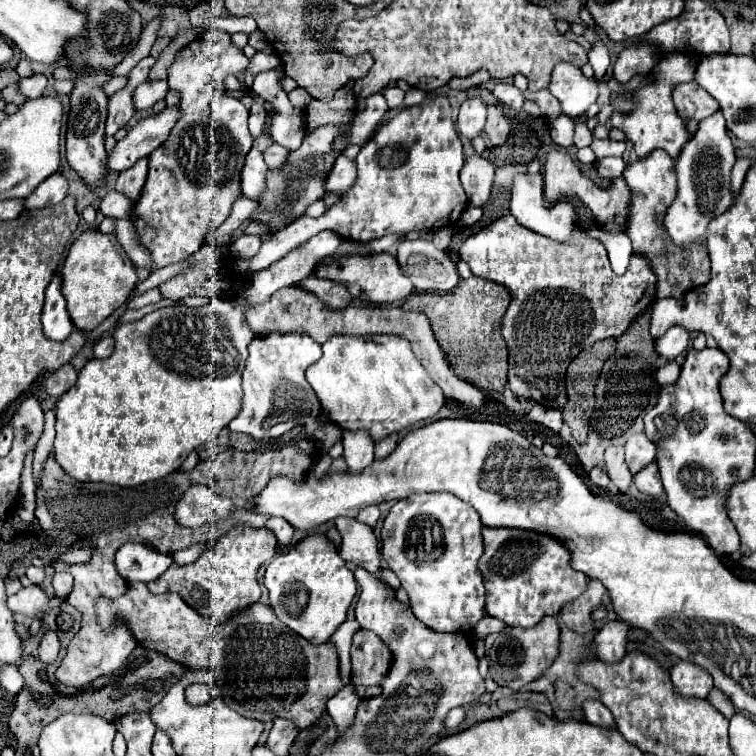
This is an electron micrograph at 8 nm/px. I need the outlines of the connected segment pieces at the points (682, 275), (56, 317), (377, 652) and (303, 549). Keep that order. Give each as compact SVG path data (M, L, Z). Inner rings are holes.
M653 151L645 159L639 159L637 163L627 165L623 179L633 191L625 233L633 243L633 251L647 257L653 265L653 271L657 273L657 279L659 279L657 299L663 299L663 297L681 299L689 289L705 285L711 277L709 275L711 263L709 263L705 241L697 241L697 245L689 245L689 247L673 245L673 241L669 241L669 235L665 233L665 227L663 227L665 209L673 203L673 197L677 195L675 161L665 151Z
M53 277L47 287L41 325L45 337L51 341L65 341L73 331L73 323L69 319L65 299L61 295L61 277Z
M359 629L353 637L351 661L353 685L381 685L385 673L389 673L389 665L393 663L393 653L389 653L389 645L385 645L377 633Z
M325 535L305 537L301 543L281 553L265 569L263 577L275 615L295 633L313 645L327 643L337 627L347 619L347 609L357 593L353 571L345 567L335 545Z

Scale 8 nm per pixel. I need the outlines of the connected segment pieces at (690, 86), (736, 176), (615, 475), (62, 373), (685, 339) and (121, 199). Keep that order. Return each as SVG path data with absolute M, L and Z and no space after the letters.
M695 81L677 85L673 89L673 101L675 101L677 113L681 119L697 119L699 121L721 109L719 103L705 89L701 89Z
M739 157L731 169L731 193L737 195L741 191L741 185L743 185L743 179L745 179L745 173L747 169L751 167L751 159L747 157Z
M609 447L605 451L605 471L609 473L611 481L619 487L619 491L627 491L627 487L633 483L633 475L625 463L623 447Z
M71 363L63 365L59 371L55 371L47 381L45 381L45 391L51 395L51 397L61 397L67 389L71 389L77 381L77 371Z
M671 327L663 337L657 339L655 351L659 353L659 357L673 361L677 355L681 355L687 349L689 341L691 341L691 335L683 327Z
M112 190L106 194L100 204L100 211L105 216L125 218L131 216L133 202L123 194Z

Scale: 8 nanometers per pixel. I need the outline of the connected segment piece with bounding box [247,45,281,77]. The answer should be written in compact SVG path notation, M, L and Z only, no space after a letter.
M267 45L263 51L255 53L255 57L251 59L251 63L247 67L247 73L255 77L255 75L259 75L263 71L271 71L271 69L275 69L279 65L281 65L281 59L277 57L277 51L271 45Z

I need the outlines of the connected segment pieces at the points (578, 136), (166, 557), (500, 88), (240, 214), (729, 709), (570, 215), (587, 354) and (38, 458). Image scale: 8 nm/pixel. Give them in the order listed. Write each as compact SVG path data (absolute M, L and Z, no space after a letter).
M578 122L575 126L573 144L575 147L587 147L591 143L591 133L584 122Z
M125 543L117 551L115 565L119 575L127 583L133 583L133 581L149 583L161 577L173 565L173 555L159 553L157 549L149 549L149 545Z
M498 83L494 88L493 94L502 103L513 107L513 109L521 109L523 103L525 103L523 93L515 85L511 85L511 83Z
M245 196L239 197L235 203L233 203L233 213L229 215L229 219L219 227L219 235L223 235L223 237L231 237L233 235L233 231L235 229L239 229L239 225L243 223L243 221L247 221L249 219L249 215L257 209L259 205L253 201L253 199L247 199Z
M713 689L713 691L709 693L707 701L709 701L709 703L711 703L711 705L713 705L713 707L715 707L719 713L723 713L725 717L729 717L729 715L733 715L733 713L735 713L733 703L731 703L727 697L723 697L719 689Z
M523 173L523 175L517 175L515 177L515 183L513 183L513 189L511 189L511 215L527 229L539 233L539 235L545 235L557 243L565 243L571 239L573 231L575 229L581 229L579 221L577 221L577 213L573 209L573 205L569 201L557 201L555 205L547 207L545 203L545 197L543 197L543 177L541 173L535 173L535 175L529 175L529 173Z
M607 339L607 341L601 341L601 343L595 343L591 345L589 349L583 349L569 365L567 369L567 405L563 407L563 421L571 427L571 433L575 437L577 443L585 443L587 441L587 431L589 431L589 419L591 419L591 413L595 409L595 383L599 379L599 373L601 373L601 367L603 363L615 353L615 339Z
M49 409L44 413L45 427L42 436L35 448L33 461L33 479L37 486L41 478L41 471L47 457L52 453L55 438L55 409Z

